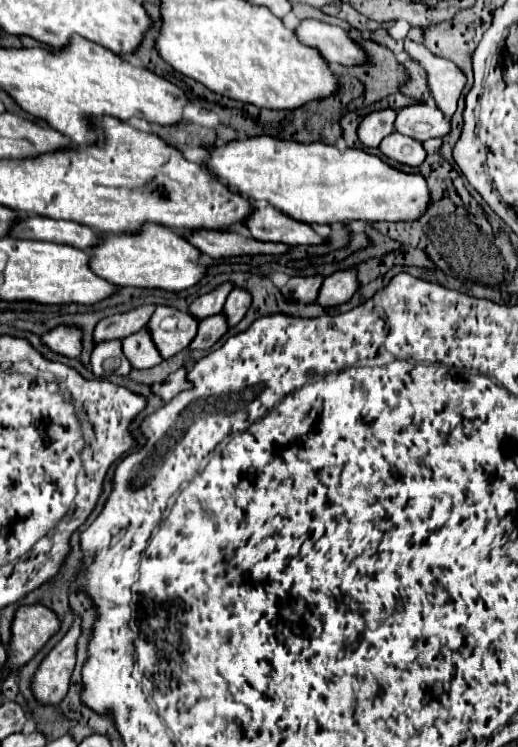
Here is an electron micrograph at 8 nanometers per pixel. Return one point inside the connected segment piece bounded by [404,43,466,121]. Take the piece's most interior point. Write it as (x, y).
(446, 81)

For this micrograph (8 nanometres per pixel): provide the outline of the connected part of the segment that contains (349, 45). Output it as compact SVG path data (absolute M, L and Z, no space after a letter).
M306 19L296 29L296 35L302 43L320 49L324 59L332 65L338 63L352 67L352 65L366 65L370 61L366 51L342 27Z

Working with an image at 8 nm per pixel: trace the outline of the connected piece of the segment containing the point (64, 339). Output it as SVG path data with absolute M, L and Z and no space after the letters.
M56 327L48 333L44 333L40 339L50 351L54 351L58 355L64 355L64 357L78 357L80 355L82 333L76 327Z

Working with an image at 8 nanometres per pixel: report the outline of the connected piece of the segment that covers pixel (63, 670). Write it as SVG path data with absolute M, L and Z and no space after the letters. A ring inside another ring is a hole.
M80 621L64 635L64 639L44 657L30 681L34 699L40 705L56 705L66 697L70 675L76 663L76 639L80 635Z

